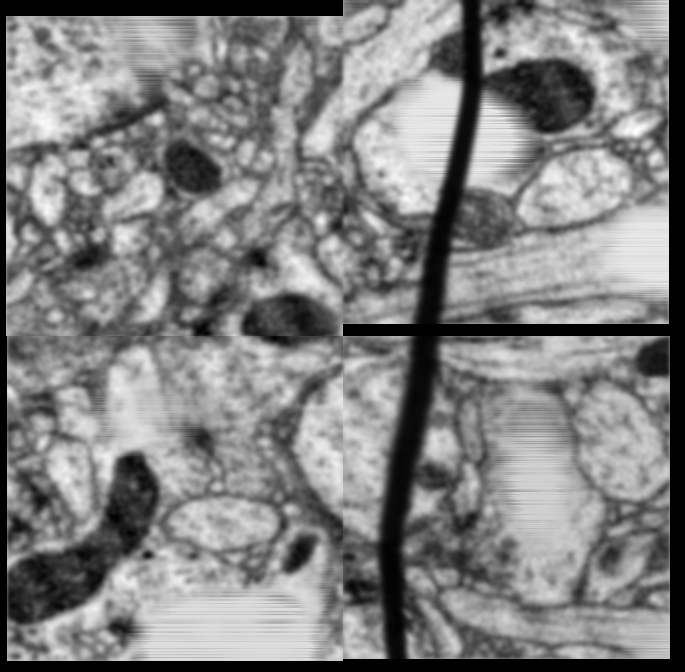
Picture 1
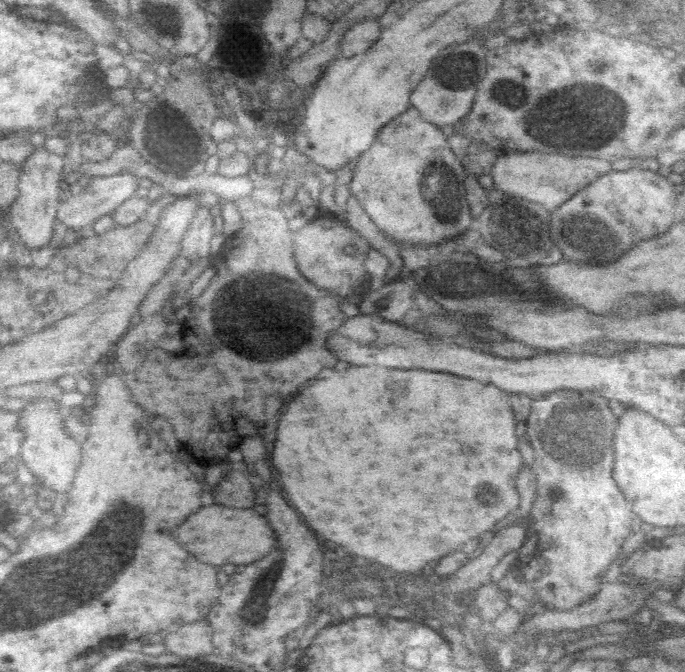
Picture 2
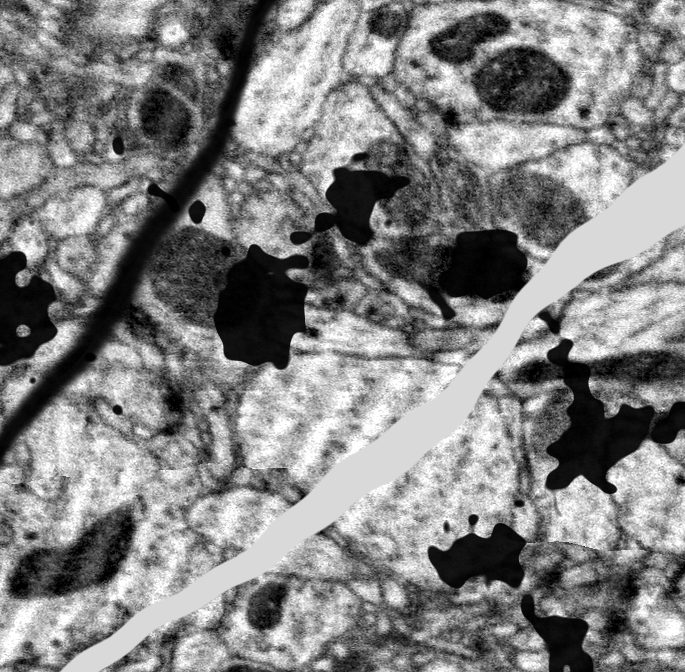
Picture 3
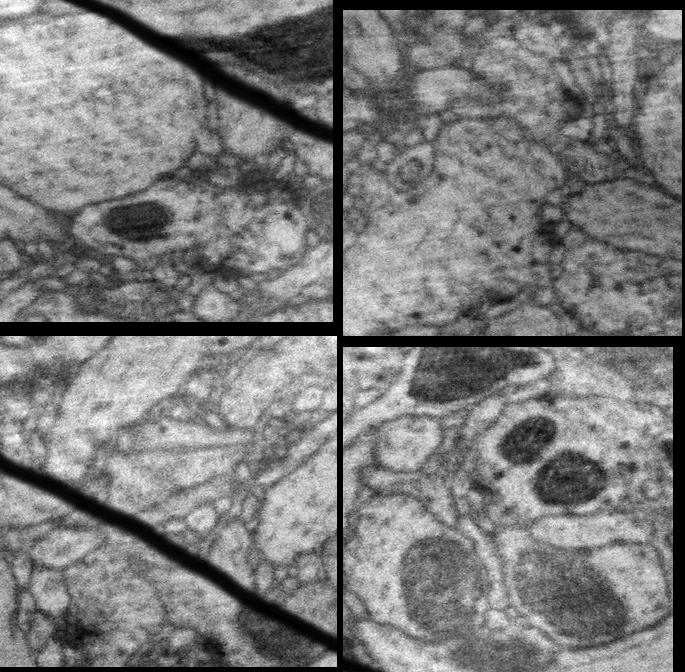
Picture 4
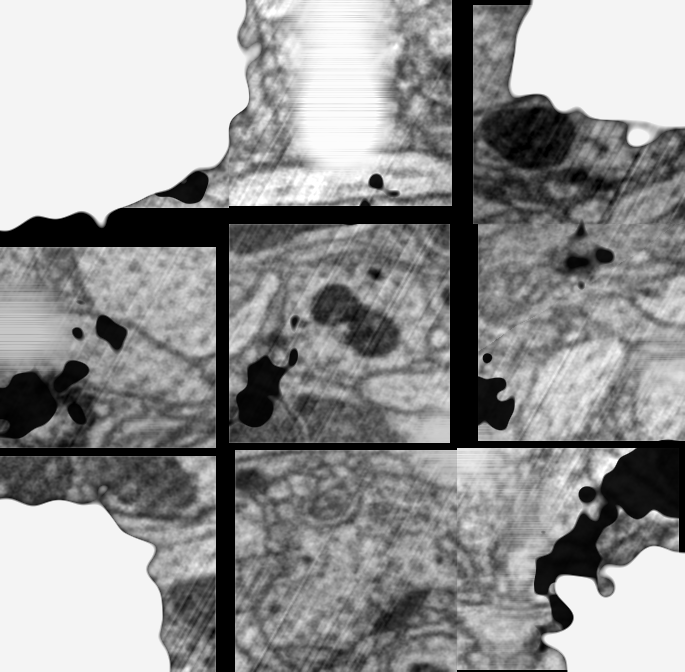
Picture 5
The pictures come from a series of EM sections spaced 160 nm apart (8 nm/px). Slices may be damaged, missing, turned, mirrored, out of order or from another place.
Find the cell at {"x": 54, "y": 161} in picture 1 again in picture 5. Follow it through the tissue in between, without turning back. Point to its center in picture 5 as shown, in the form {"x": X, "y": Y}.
{"x": 289, "y": 49}

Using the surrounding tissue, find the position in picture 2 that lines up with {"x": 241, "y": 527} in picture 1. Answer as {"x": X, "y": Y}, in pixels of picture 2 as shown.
{"x": 217, "y": 537}

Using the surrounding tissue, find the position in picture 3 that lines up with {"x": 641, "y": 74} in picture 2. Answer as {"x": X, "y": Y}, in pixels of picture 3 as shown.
{"x": 587, "y": 35}

